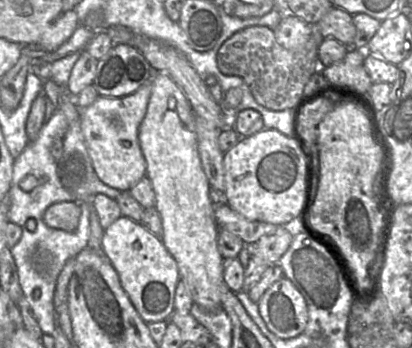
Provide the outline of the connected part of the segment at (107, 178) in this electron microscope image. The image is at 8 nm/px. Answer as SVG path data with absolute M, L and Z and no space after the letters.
M151 67L151 76L138 90L128 96L119 98L98 96L90 106L80 109L81 128L88 153L92 161L93 169L98 178L104 184L121 192L129 191L147 173L146 161L139 145L138 131L140 124L147 112L153 79L157 73L161 72L157 72Z

